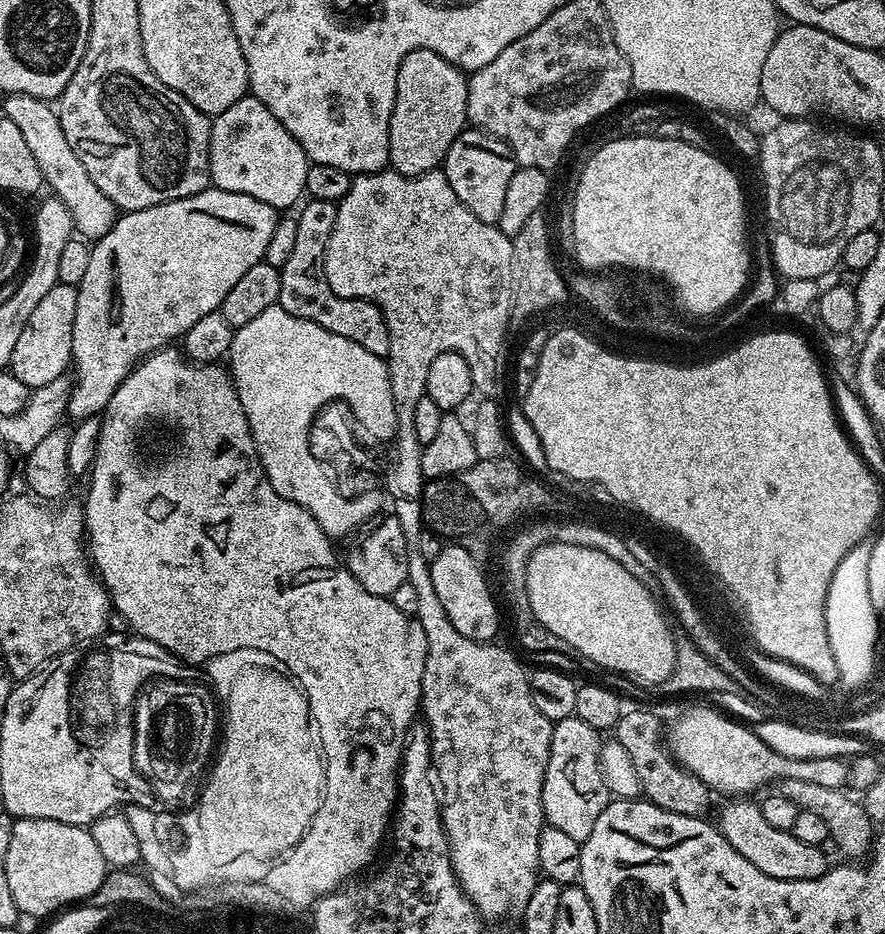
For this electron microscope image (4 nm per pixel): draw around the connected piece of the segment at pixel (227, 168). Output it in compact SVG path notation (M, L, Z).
M245 94L212 120L210 174L212 184L217 188L250 194L250 198L258 198L258 202L266 202L266 206L288 210L299 196L305 195L309 163L290 130L286 130L286 126L282 126L282 122L278 122L254 95Z

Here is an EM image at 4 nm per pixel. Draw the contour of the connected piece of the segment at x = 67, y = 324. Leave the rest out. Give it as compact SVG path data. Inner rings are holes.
M57 282L50 294L38 302L34 314L30 314L30 322L26 322L18 343L14 345L14 358L10 365L14 378L18 378L18 382L25 384L29 390L46 386L46 382L54 382L54 378L69 371L74 338L74 310L78 310L76 288L71 284Z

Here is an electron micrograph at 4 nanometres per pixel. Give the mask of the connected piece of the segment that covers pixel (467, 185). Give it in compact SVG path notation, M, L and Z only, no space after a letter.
M469 127L450 146L442 165L446 182L450 182L450 190L458 194L458 202L487 224L499 225L502 218L502 205L506 198L510 178L514 178L518 165L512 156L510 146L490 134L481 132L479 128Z

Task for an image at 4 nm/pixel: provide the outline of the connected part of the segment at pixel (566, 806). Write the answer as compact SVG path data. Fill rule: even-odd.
M576 715L555 721L552 725L546 774L542 782L542 806L547 826L558 826L569 838L584 841L590 838L598 814L606 810L610 793L600 769L601 733Z

